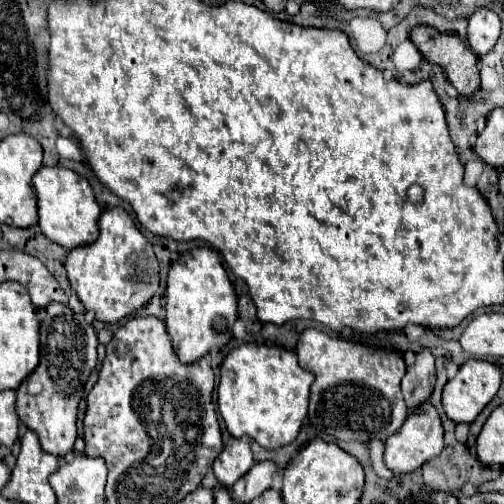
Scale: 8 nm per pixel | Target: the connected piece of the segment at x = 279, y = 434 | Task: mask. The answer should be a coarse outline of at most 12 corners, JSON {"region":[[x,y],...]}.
{"region":[[284,347],[232,349],[218,409],[232,437],[292,443],[314,375]]}

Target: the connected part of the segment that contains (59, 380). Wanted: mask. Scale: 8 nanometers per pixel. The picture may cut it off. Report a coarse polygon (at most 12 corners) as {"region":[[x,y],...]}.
{"region":[[48,305],[40,365],[16,411],[44,451],[70,453],[98,363],[82,313]]}

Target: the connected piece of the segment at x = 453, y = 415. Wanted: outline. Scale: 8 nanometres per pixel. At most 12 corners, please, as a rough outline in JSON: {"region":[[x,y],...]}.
{"region":[[468,359],[442,393],[450,421],[472,423],[498,393],[494,363]]}

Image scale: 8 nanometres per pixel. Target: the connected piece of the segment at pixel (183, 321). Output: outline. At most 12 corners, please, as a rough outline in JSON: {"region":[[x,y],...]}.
{"region":[[208,247],[180,255],[166,329],[182,363],[232,339],[236,293]]}

